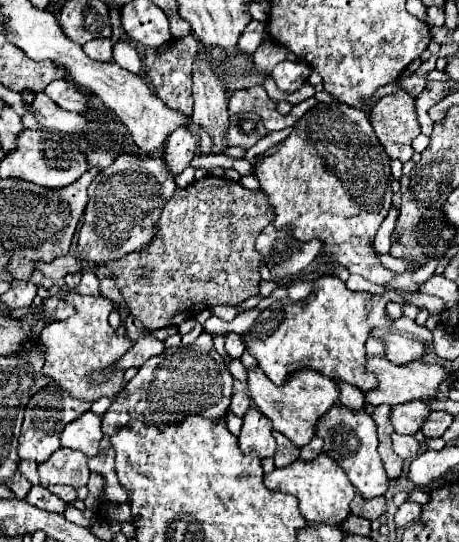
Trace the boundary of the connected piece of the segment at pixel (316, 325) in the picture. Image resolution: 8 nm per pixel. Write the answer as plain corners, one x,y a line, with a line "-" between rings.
327,276
315,282
315,290
305,302
261,312
257,324
249,332
243,332
241,338
245,350
257,360
257,366
273,384
285,384
287,376
309,368
347,382
365,394
377,388
377,378
365,368
365,342
371,336
383,340
389,333
394,320
386,314
385,304
391,300
407,304
405,296
393,290
383,294
351,292
339,278

